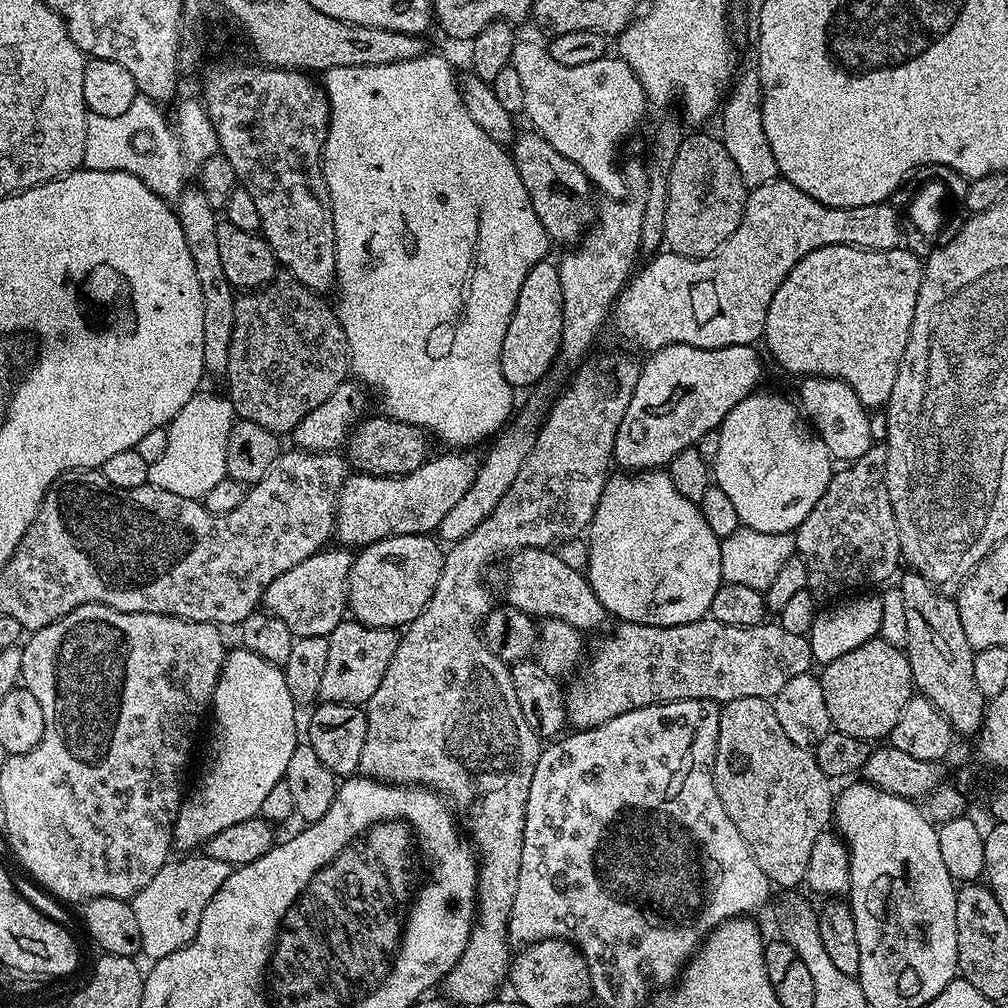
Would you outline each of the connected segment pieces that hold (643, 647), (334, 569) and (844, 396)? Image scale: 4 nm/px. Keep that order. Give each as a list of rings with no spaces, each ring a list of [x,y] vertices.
[[[698,618],[694,622],[686,622],[685,624],[669,624],[661,626],[646,626],[645,624],[625,624],[621,623],[620,628],[616,628],[612,632],[612,636],[604,636],[596,644],[596,649],[592,652],[592,657],[588,660],[588,669],[573,682],[564,692],[564,711],[566,720],[573,729],[587,730],[597,728],[600,724],[610,722],[610,718],[618,718],[618,714],[626,714],[632,708],[645,708],[651,704],[665,704],[666,702],[678,702],[679,700],[715,700],[717,702],[727,702],[734,698],[762,698],[763,700],[772,700],[782,690],[782,686],[786,686],[786,682],[790,682],[790,678],[798,678],[805,675],[809,671],[808,667],[813,667],[814,661],[812,651],[810,650],[810,642],[807,636],[799,636],[798,634],[790,634],[790,630],[782,630],[779,623],[765,622],[763,624],[755,624],[754,626],[726,626],[722,622],[711,618]]]
[[[336,546],[333,552],[321,550],[306,562],[290,566],[286,574],[278,574],[264,591],[263,607],[274,613],[286,626],[290,626],[293,637],[329,636],[345,619],[348,606],[348,575],[354,559],[351,551]]]
[[[810,376],[801,379],[799,384],[799,407],[822,442],[826,442],[826,450],[830,450],[833,461],[851,462],[862,458],[862,454],[866,454],[874,440],[873,437],[868,437],[868,424],[864,421],[866,409],[860,403],[858,394],[854,394],[852,387],[844,380],[830,376]]]

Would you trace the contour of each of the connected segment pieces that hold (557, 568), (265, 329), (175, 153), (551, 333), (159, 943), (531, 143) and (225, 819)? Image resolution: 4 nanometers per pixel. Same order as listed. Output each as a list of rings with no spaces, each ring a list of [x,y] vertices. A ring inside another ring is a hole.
[[[523,548],[521,552],[515,553],[507,561],[508,585],[504,588],[504,596],[513,608],[521,608],[533,618],[558,618],[562,622],[570,622],[582,634],[588,634],[595,628],[600,628],[606,621],[606,613],[602,602],[594,594],[594,590],[588,585],[587,575],[576,568],[571,568],[560,556],[555,556],[555,551],[547,548]]]
[[[277,278],[259,290],[248,290],[236,296],[234,328],[230,338],[230,362],[228,363],[226,381],[228,380],[228,400],[232,403],[233,410],[237,412],[235,415],[239,419],[253,420],[258,422],[258,426],[266,426],[266,430],[277,434],[291,433],[292,428],[298,426],[298,422],[302,422],[302,418],[306,418],[306,414],[310,414],[315,408],[322,406],[322,402],[326,402],[326,398],[330,398],[330,394],[334,394],[334,390],[338,390],[338,386],[349,379],[350,361],[346,334],[342,330],[340,319],[336,317],[335,311],[330,307],[329,301],[327,304],[324,299],[323,295],[313,292],[302,282],[291,278]]]
[[[139,94],[134,102],[130,102],[130,110],[126,110],[120,118],[91,115],[86,122],[87,167],[134,174],[151,192],[162,197],[179,196],[189,183],[188,172],[184,168],[199,169],[201,162],[217,155],[220,147],[203,103],[199,99],[182,100],[175,105],[176,136],[172,136],[168,129],[168,120],[160,109],[163,107]]]
[[[551,259],[538,262],[526,274],[526,282],[522,282],[522,290],[518,290],[518,302],[514,306],[514,314],[510,318],[510,326],[506,326],[506,338],[502,342],[500,365],[506,382],[513,389],[531,389],[554,365],[560,354],[562,338],[562,282],[560,270]]]
[[[188,854],[185,860],[169,859],[167,864],[150,878],[147,886],[133,896],[130,903],[134,910],[134,919],[138,922],[140,935],[140,952],[155,962],[166,958],[166,954],[174,954],[182,946],[186,946],[198,934],[198,922],[202,922],[202,910],[206,910],[206,902],[215,894],[222,882],[232,873],[233,865],[218,862],[207,854]]]
[[[527,131],[515,137],[510,155],[522,178],[522,186],[526,186],[526,194],[530,194],[530,206],[534,206],[534,214],[538,214],[538,222],[542,222],[549,241],[556,243],[557,240],[563,246],[575,245],[594,220],[593,185],[588,183],[583,170],[570,162],[570,158],[558,154],[542,134]]]
[[[236,646],[236,649],[229,651],[224,658],[224,665],[220,671],[220,676],[216,680],[216,689],[212,695],[210,705],[210,720],[212,716],[212,745],[208,748],[208,761],[204,764],[204,773],[200,776],[200,781],[196,785],[191,785],[190,791],[185,795],[184,803],[180,806],[180,812],[176,815],[176,824],[172,828],[172,843],[177,849],[188,848],[184,850],[196,850],[199,846],[207,845],[207,842],[214,834],[222,834],[222,830],[227,830],[237,822],[246,822],[247,820],[259,817],[260,807],[266,799],[266,794],[270,794],[273,786],[278,786],[278,782],[286,774],[286,766],[290,766],[290,754],[294,754],[298,737],[296,737],[296,712],[297,704],[290,698],[290,690],[286,690],[286,678],[281,665],[271,664],[270,661],[264,660],[258,654],[254,654],[250,649],[243,646]]]

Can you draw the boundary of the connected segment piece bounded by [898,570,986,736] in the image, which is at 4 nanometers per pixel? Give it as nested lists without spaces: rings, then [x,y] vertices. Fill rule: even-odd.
[[[911,570],[905,571],[905,576],[901,575],[898,580],[898,587],[902,590],[902,603],[905,606],[906,612],[906,655],[910,662],[910,670],[912,671],[912,683],[915,691],[921,696],[925,696],[926,699],[936,707],[944,717],[948,719],[948,723],[952,725],[953,733],[959,734],[960,732],[964,736],[979,733],[981,724],[984,720],[984,710],[986,705],[986,698],[978,690],[978,682],[974,678],[974,662],[976,661],[976,652],[970,646],[970,642],[966,642],[966,630],[962,630],[962,618],[958,614],[958,606],[956,605],[955,599],[951,595],[945,594],[940,589],[929,582],[926,578],[922,578]]]

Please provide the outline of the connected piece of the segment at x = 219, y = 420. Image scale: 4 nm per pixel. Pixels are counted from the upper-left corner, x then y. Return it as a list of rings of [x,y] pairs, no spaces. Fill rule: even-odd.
[[[201,390],[182,406],[166,429],[166,450],[156,462],[148,465],[148,484],[182,498],[203,501],[204,496],[227,477],[226,442],[232,424],[224,424],[224,412],[216,408],[215,394]]]

